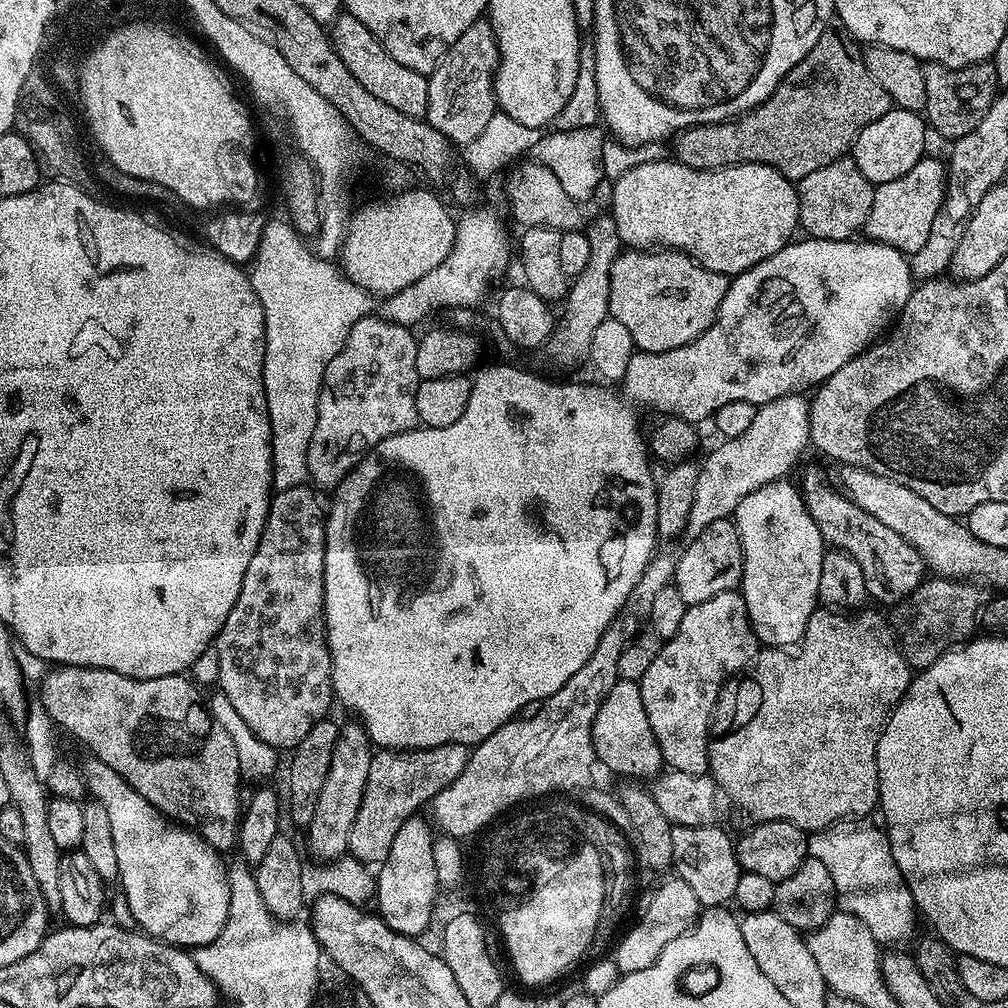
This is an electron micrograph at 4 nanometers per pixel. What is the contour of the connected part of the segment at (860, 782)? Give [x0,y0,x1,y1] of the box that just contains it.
[708,606,914,832]

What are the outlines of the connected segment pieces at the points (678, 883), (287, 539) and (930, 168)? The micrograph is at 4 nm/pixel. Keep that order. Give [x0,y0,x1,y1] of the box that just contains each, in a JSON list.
[[614,878,702,973],[214,484,334,750],[866,154,948,254]]

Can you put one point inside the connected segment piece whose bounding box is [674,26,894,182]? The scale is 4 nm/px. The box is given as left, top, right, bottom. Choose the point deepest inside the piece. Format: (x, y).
(812, 118)

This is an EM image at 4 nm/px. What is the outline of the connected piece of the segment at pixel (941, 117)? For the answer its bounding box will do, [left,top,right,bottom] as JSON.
[924,62,998,142]

